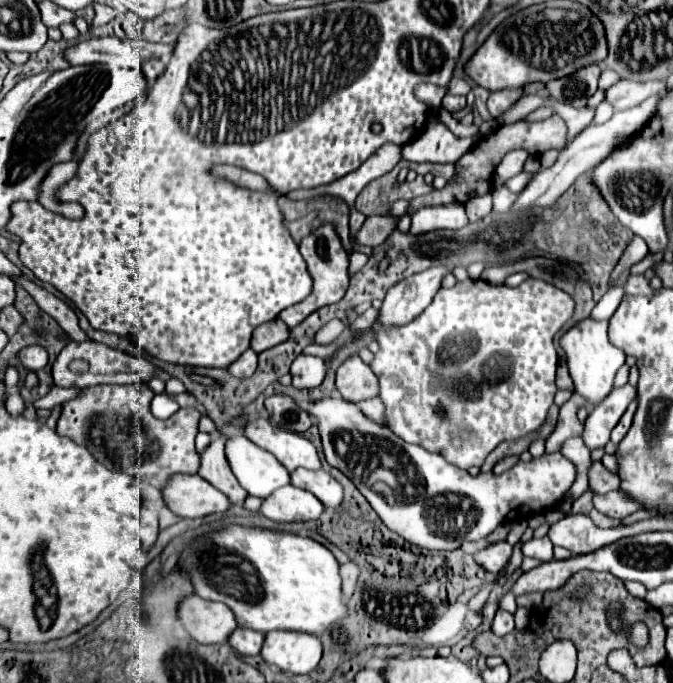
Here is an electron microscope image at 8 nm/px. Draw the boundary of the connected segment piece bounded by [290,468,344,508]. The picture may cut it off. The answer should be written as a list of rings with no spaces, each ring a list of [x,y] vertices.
[[[298,468],[296,472],[290,474],[292,484],[312,492],[326,508],[338,508],[344,500],[344,488],[338,480],[334,480],[328,472],[324,470],[304,470]]]

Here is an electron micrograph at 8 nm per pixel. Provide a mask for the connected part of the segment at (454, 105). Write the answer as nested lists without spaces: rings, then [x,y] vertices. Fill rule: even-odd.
[[[446,94],[442,100],[442,108],[446,108],[448,112],[458,112],[466,106],[466,96],[454,96],[454,94]]]

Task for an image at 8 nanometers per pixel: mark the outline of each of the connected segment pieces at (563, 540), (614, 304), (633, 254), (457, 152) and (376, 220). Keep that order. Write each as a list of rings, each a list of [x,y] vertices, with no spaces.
[[[568,514],[556,524],[550,526],[548,538],[554,546],[568,548],[574,554],[588,554],[600,550],[620,538],[632,536],[640,532],[640,526],[632,524],[632,528],[598,528],[588,514]]]
[[[622,286],[608,290],[608,292],[600,298],[600,302],[594,306],[594,310],[592,310],[592,314],[590,314],[592,320],[610,320],[612,314],[616,312],[616,308],[618,308],[622,296],[624,296],[624,288],[622,288]]]
[[[634,236],[634,240],[628,244],[628,248],[626,248],[626,252],[624,252],[624,256],[622,256],[622,260],[618,262],[618,266],[616,266],[616,270],[612,272],[612,280],[616,280],[624,270],[628,270],[630,266],[634,266],[634,264],[638,264],[644,256],[648,254],[648,244],[642,238],[638,238],[638,236]]]
[[[434,112],[426,122],[424,132],[402,146],[402,159],[411,162],[456,162],[472,148],[476,138],[478,134],[474,138],[456,138]]]
[[[370,216],[364,220],[362,228],[352,236],[352,240],[360,246],[378,246],[382,244],[388,234],[394,230],[398,218],[384,218],[384,216]]]

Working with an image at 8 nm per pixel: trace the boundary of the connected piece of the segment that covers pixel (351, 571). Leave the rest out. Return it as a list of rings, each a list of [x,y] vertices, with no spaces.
[[[354,562],[342,564],[340,566],[340,576],[342,576],[342,592],[344,592],[344,598],[350,598],[354,594],[356,582],[360,578],[360,566],[354,564]]]

